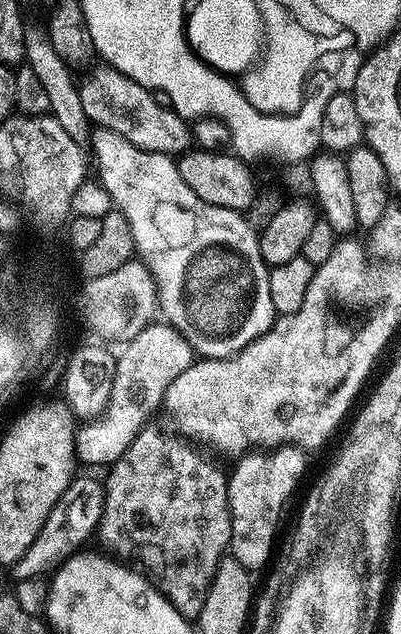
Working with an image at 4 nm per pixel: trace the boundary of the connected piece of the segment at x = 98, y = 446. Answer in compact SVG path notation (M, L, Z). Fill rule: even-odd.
M166 321L152 322L122 348L123 356L114 364L111 396L105 403L105 417L87 421L75 432L75 458L91 467L114 465L127 452L127 446L142 427L148 426L151 414L160 410L169 385L177 381L196 362L197 352L190 340Z

